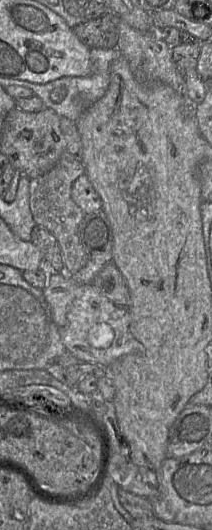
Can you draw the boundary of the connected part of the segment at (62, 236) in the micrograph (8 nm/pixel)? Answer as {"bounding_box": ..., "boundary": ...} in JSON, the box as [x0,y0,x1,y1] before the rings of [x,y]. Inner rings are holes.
{"bounding_box":[29,152,89,274],"boundary":[[[65,152],[49,172],[30,179],[29,183],[29,205],[33,220],[37,226],[43,227],[55,237],[62,252],[64,267],[72,274],[82,269],[89,260],[78,235],[85,213],[71,197],[74,181],[84,173],[83,163]]]}

